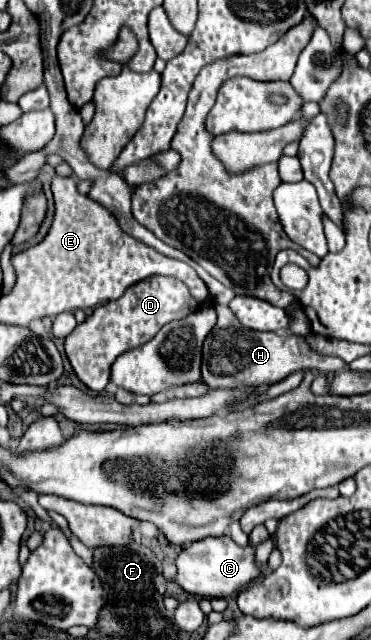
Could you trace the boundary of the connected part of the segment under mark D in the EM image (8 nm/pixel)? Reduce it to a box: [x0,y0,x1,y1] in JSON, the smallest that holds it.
[65,276,197,392]

